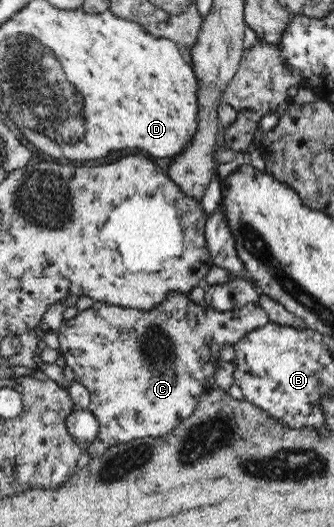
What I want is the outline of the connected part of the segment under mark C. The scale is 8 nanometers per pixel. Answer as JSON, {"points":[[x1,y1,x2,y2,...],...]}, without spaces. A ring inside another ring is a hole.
{"points":[[178,292,168,294,164,304,156,305,150,312,94,301,88,310,62,321,57,334,58,351,73,369,74,380,90,391,87,408,98,419,98,439,111,447,134,439,159,437,175,429,194,412,198,400,210,387,208,380,213,377,214,370,218,370,222,346,234,345,250,331,258,330,270,321,261,306,248,304,236,311,218,312,210,306,199,306,188,294],[190,318,197,319,194,328,188,322]]}

